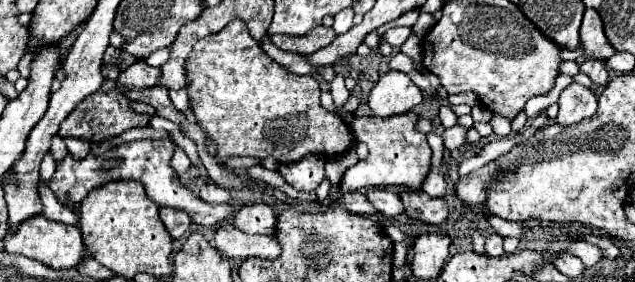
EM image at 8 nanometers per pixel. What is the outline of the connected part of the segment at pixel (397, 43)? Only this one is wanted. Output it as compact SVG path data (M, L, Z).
M393 27L393 29L389 29L389 31L383 35L383 39L385 39L393 49L399 49L399 47L407 41L409 33L411 33L409 27Z

